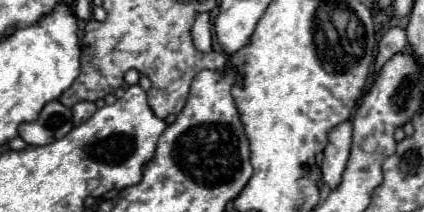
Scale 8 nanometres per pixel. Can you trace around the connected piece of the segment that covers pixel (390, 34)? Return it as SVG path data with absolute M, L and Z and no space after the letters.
M397 26L389 28L383 34L381 42L379 42L379 52L377 52L377 58L375 58L375 70L379 72L381 66L385 64L385 60L389 60L397 52L403 52L405 48L407 48L407 36L405 36L405 32L401 28L397 28Z

